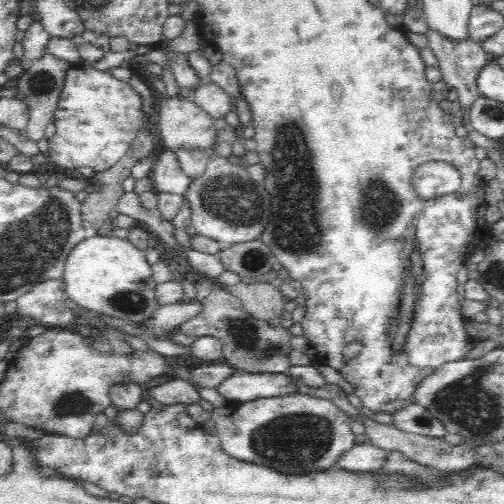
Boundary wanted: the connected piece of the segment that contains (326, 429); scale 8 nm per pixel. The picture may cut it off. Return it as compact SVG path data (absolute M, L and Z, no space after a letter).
M288 394L284 397L264 398L241 403L238 408L214 408L211 420L218 429L217 438L224 453L231 458L260 464L281 474L304 475L322 472L336 466L342 454L355 445L355 435L351 430L351 418L340 411L331 399L324 400L307 394Z

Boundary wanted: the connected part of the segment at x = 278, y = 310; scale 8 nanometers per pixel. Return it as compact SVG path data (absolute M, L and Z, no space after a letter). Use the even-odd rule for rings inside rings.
M242 282L229 287L242 308L256 320L278 322L282 316L286 298L277 286L271 283Z

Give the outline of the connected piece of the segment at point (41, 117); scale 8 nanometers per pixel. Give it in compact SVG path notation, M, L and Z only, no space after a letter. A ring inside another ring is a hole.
M44 54L39 60L34 61L30 68L23 70L17 79L17 90L25 95L24 103L28 107L27 127L25 128L26 138L38 142L45 136L46 126L53 119L62 88L64 86L67 72L75 67L66 60L56 56Z

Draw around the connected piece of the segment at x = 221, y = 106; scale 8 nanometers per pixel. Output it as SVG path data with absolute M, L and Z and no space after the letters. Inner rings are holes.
M203 80L196 88L194 101L210 118L224 118L232 110L235 100L210 80Z

